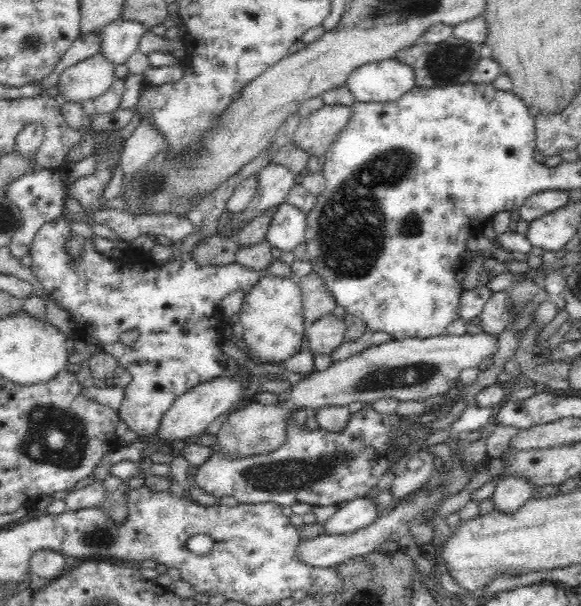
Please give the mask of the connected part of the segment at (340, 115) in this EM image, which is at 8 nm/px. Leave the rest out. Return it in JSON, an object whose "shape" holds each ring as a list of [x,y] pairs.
{"shape":[[[324,105],[303,118],[295,130],[293,141],[314,155],[324,155],[350,122],[352,106]]]}

